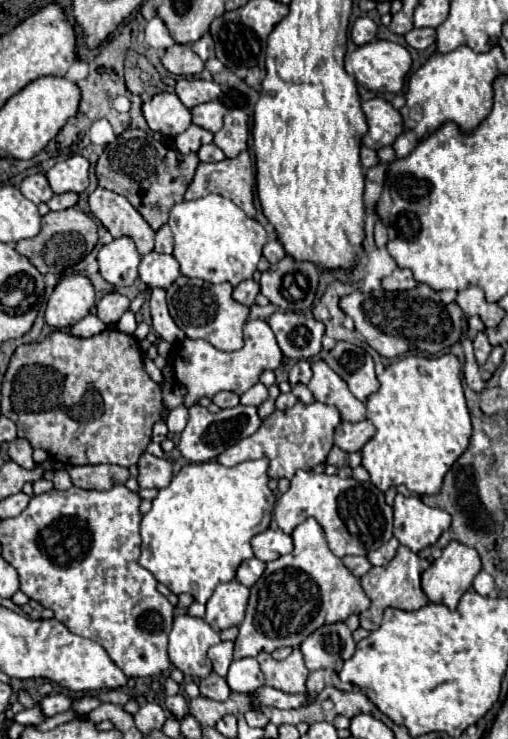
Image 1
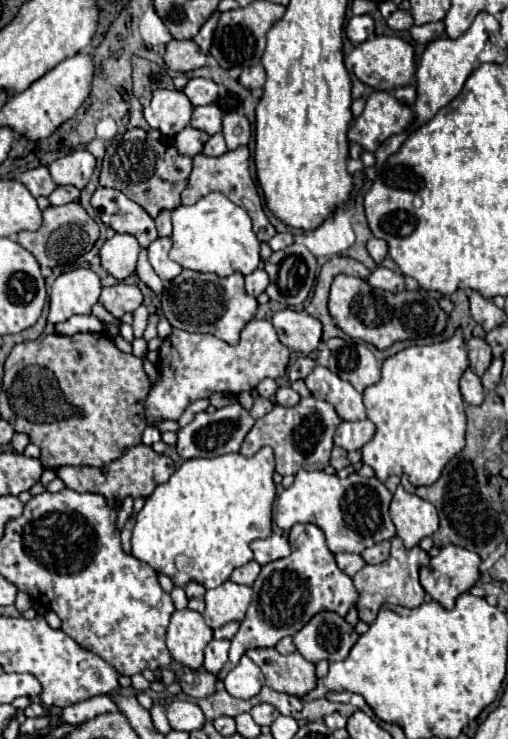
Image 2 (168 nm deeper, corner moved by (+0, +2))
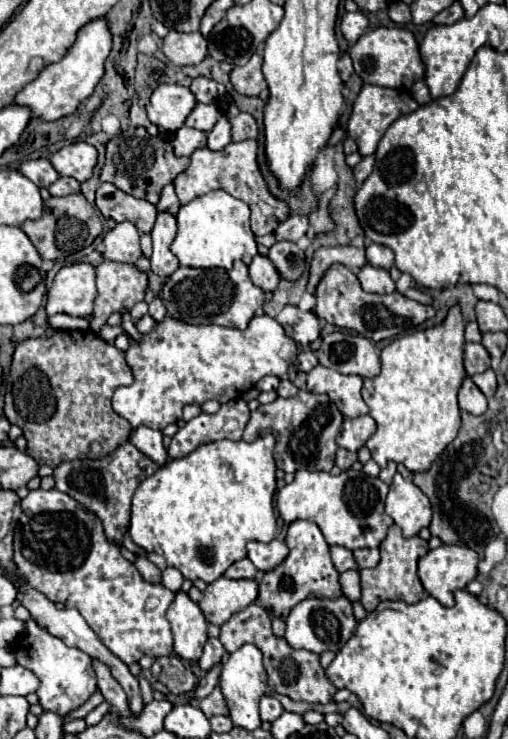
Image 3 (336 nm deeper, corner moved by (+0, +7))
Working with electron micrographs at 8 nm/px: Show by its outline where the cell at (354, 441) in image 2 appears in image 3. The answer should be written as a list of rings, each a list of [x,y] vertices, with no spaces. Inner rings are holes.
[[[361,415],[355,419],[345,419],[341,425],[341,433],[337,437],[337,445],[347,451],[359,451],[367,439],[375,433],[377,425],[369,415]]]

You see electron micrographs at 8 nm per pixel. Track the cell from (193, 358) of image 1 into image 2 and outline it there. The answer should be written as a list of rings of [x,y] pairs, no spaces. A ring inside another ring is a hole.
[[[251,320],[241,330],[241,342],[229,346],[227,342],[211,334],[189,334],[183,330],[173,330],[161,346],[159,374],[161,380],[151,386],[145,408],[141,416],[147,424],[157,424],[157,420],[179,420],[185,408],[199,400],[209,398],[213,392],[239,394],[253,390],[263,378],[279,378],[285,374],[289,362],[289,350],[279,342],[277,332],[269,320]]]

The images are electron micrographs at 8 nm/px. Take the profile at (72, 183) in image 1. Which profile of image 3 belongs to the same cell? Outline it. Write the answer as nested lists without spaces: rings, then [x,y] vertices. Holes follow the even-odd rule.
[[[77,141],[53,153],[51,163],[59,175],[67,175],[83,183],[93,175],[93,167],[97,163],[97,149],[85,141]]]

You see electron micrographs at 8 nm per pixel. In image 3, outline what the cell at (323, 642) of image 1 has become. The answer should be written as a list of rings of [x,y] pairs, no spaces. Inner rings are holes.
[[[341,595],[337,599],[307,599],[295,605],[291,613],[285,619],[285,641],[293,649],[307,649],[313,653],[323,653],[323,651],[339,651],[349,637],[355,633],[357,621],[353,617],[353,605],[351,601]]]

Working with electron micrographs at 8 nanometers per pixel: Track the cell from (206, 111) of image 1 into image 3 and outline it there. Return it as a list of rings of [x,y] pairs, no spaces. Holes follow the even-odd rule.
[[[197,103],[195,109],[189,113],[189,117],[185,119],[185,125],[187,127],[193,127],[193,129],[199,129],[199,131],[205,131],[209,133],[217,121],[217,107],[215,105],[205,105],[205,103]]]

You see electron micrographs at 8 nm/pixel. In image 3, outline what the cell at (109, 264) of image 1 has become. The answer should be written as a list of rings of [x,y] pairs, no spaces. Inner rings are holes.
[[[123,221],[117,223],[103,239],[105,243],[105,253],[103,257],[109,261],[119,261],[119,263],[135,263],[141,257],[141,247],[139,247],[139,231],[133,223]]]

